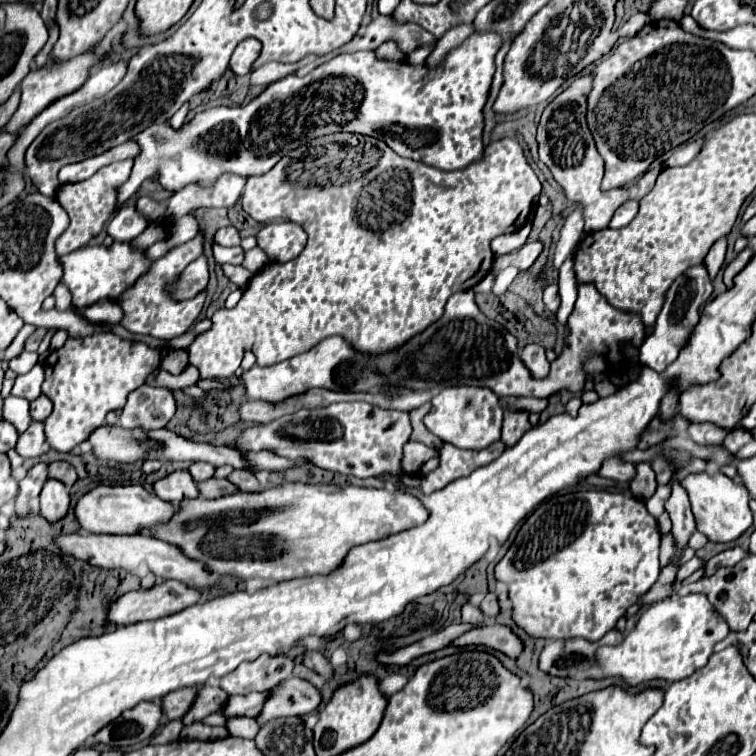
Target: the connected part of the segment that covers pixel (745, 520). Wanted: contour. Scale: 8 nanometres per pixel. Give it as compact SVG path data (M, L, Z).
M691 473L681 479L683 489L687 491L693 507L693 515L697 519L699 533L707 535L709 541L735 541L739 539L751 525L753 513L749 509L749 493L741 483L735 483L723 473Z

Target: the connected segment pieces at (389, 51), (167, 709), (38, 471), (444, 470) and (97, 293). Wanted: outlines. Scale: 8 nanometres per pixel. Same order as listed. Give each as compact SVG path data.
M385 41L376 49L376 56L378 59L384 60L402 60L405 58L405 54L397 47L395 41Z
M187 687L187 689L179 689L179 691L173 691L167 697L163 697L165 719L167 721L181 719L189 711L195 695L197 695L197 687Z
M37 463L35 467L29 469L27 477L23 481L19 481L19 495L15 499L15 513L17 515L27 515L29 501L39 497L45 479L47 479L47 463Z
M497 441L495 445L491 445L487 449L481 449L481 451L471 451L471 449L467 451L467 449L459 449L451 443L445 443L439 451L439 455L441 455L439 469L435 469L427 477L423 477L421 491L425 495L431 495L433 491L443 489L451 481L469 475L471 471L475 471L481 465L491 463L493 459L497 459L501 455L503 449L505 449L505 445L501 441Z
M113 243L109 247L105 245L85 245L75 249L75 253L67 253L59 257L59 263L63 265L63 279L61 283L67 285L67 289L73 295L75 307L89 307L99 299L117 299L117 295L135 283L139 275L143 275L151 261L145 257L143 251L133 251L129 243Z

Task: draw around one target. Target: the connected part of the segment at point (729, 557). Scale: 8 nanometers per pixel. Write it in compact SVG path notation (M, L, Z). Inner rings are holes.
M733 547L729 551L723 551L715 557L711 557L707 563L705 563L705 575L703 577L711 577L711 573L715 573L715 569L721 569L721 567L731 567L731 565L737 565L741 559L747 557L747 551L741 549L741 547Z

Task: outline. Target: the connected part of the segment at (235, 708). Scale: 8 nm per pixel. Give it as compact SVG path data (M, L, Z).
M249 693L249 695L233 695L227 699L227 705L221 709L225 717L255 717L265 701L267 693Z

